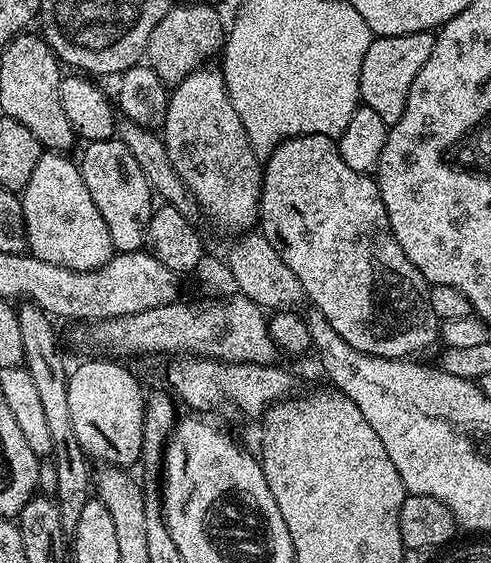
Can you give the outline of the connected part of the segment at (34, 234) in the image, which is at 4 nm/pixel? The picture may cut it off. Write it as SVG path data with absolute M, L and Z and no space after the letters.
M64 152L41 153L30 184L26 184L22 192L20 203L28 237L27 249L33 258L46 264L58 264L58 268L78 272L97 270L112 259L110 232L106 232L106 220L102 220L86 189L79 165L68 157Z

